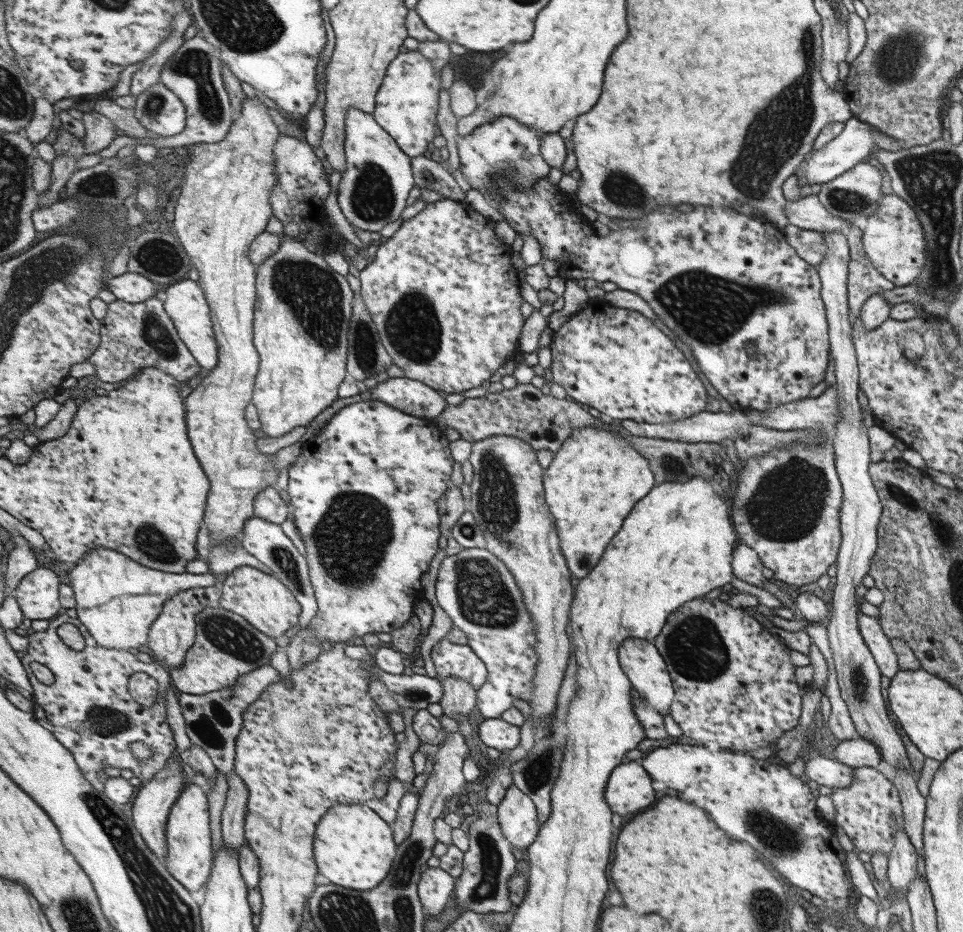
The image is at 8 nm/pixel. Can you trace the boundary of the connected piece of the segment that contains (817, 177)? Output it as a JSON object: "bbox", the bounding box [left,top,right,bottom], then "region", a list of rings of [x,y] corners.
{"bbox":[798,117,878,185],"region":[[[853,117],[844,123],[843,131],[832,141],[826,143],[820,150],[810,153],[810,157],[806,157],[806,161],[798,170],[806,174],[807,185],[824,185],[830,183],[830,180],[845,175],[858,164],[864,163],[864,159],[870,157],[876,148],[878,147],[875,145],[870,124]]]}

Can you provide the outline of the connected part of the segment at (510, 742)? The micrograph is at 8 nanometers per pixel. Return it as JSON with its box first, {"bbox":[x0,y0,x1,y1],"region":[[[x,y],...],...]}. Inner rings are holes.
{"bbox":[478,717,521,755],"region":[[[500,717],[485,718],[479,724],[478,734],[494,755],[512,751],[513,748],[520,746],[521,742],[521,727],[510,724],[509,721],[502,720]]]}

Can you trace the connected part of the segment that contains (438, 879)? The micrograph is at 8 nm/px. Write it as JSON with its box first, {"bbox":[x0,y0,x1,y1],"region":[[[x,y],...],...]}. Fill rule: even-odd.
{"bbox":[418,867,456,916],"region":[[[430,867],[421,874],[418,883],[421,904],[427,908],[427,914],[436,916],[444,910],[450,901],[452,892],[456,891],[454,877],[440,867]]]}

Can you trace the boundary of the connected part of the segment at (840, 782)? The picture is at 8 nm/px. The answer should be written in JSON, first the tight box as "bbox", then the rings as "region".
{"bbox":[804,755,854,788],"region":[[[813,755],[805,762],[804,774],[822,786],[846,788],[854,782],[854,769],[840,761]]]}

